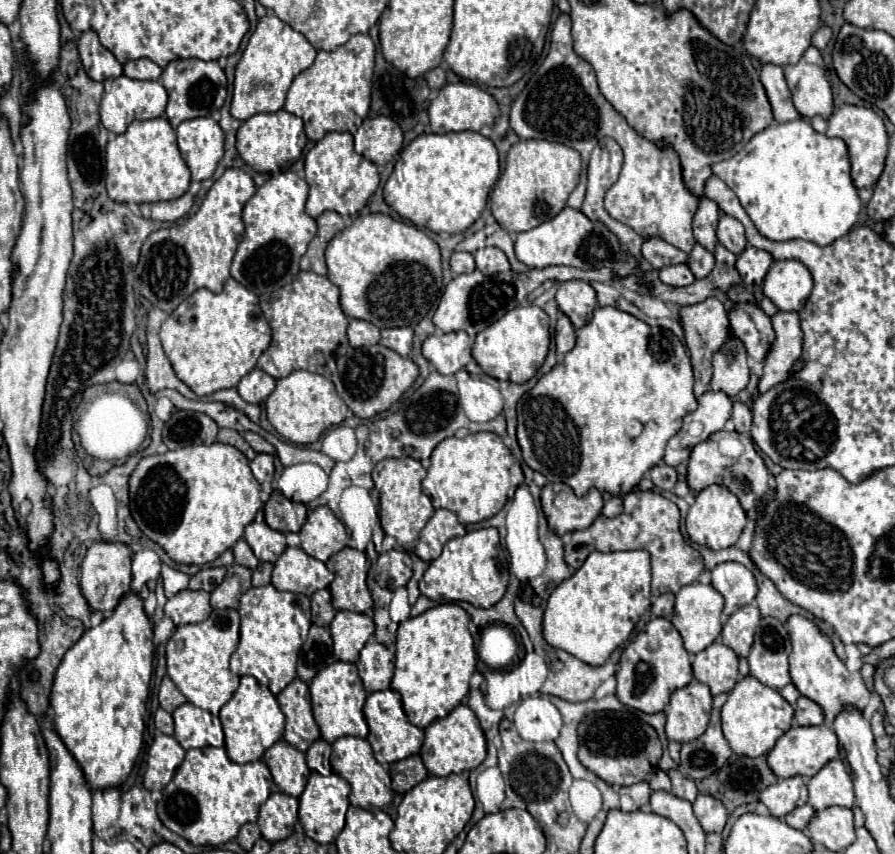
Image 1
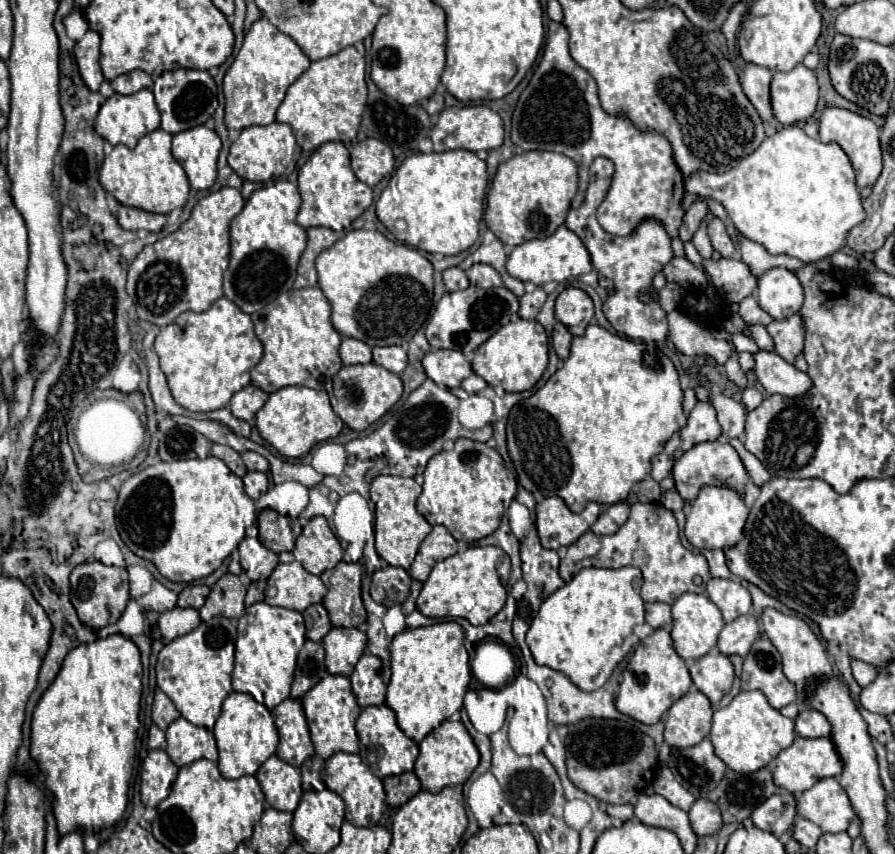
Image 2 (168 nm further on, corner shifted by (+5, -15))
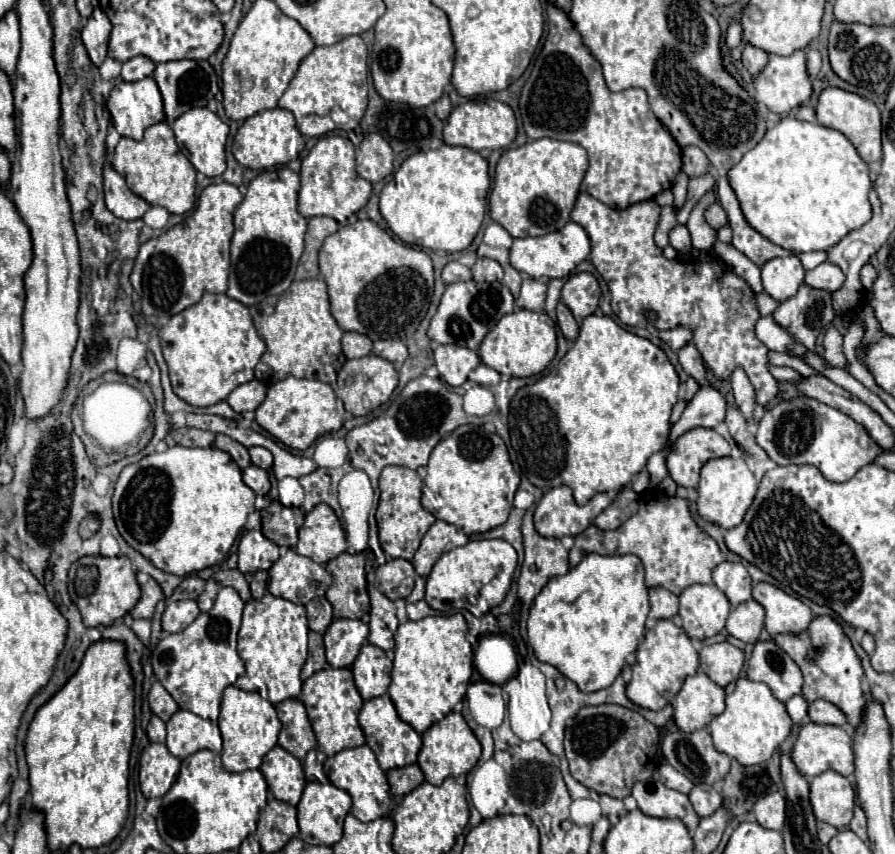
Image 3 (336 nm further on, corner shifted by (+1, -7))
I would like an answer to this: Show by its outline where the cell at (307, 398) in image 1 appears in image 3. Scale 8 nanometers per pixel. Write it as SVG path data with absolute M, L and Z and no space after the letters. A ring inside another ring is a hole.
M288 376L268 388L266 400L256 410L256 422L268 430L274 438L286 444L292 450L306 450L318 436L328 432L336 432L342 428L345 421L353 416L336 398L330 384L320 380L304 380Z

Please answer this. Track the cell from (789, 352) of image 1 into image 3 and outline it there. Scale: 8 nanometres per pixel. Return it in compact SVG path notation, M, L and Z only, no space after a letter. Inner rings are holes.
M806 284L794 298L782 302L772 314L778 326L786 328L798 344L810 350L814 350L814 342L822 332L822 324L830 324L834 316L832 296Z

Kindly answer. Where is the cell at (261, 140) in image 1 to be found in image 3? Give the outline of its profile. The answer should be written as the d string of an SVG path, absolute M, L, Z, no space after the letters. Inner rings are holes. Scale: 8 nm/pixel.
M282 108L264 110L260 114L248 118L238 128L234 142L232 142L234 158L250 170L266 170L266 168L272 168L272 166L284 166L290 160L296 160L303 148L304 136L300 134L292 112L286 112Z

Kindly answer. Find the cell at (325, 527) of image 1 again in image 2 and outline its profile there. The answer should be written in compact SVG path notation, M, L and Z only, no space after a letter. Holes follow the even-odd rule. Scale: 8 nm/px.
M314 516L296 538L296 548L292 554L310 574L320 576L324 570L334 568L342 560L344 550L330 530L326 518Z

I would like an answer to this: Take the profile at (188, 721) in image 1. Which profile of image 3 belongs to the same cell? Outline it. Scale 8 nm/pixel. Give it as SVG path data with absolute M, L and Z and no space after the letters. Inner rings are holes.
M178 710L168 722L168 750L184 760L186 756L198 752L198 750L212 750L222 752L222 738L220 730L212 720L204 720L190 710Z

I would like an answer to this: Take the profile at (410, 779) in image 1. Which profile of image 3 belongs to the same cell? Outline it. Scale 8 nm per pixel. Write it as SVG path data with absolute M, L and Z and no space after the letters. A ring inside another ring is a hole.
M410 764L410 766L402 766L402 768L388 770L386 776L388 776L390 792L394 796L404 796L404 794L412 792L418 784L424 782L424 774L418 768L418 764Z

